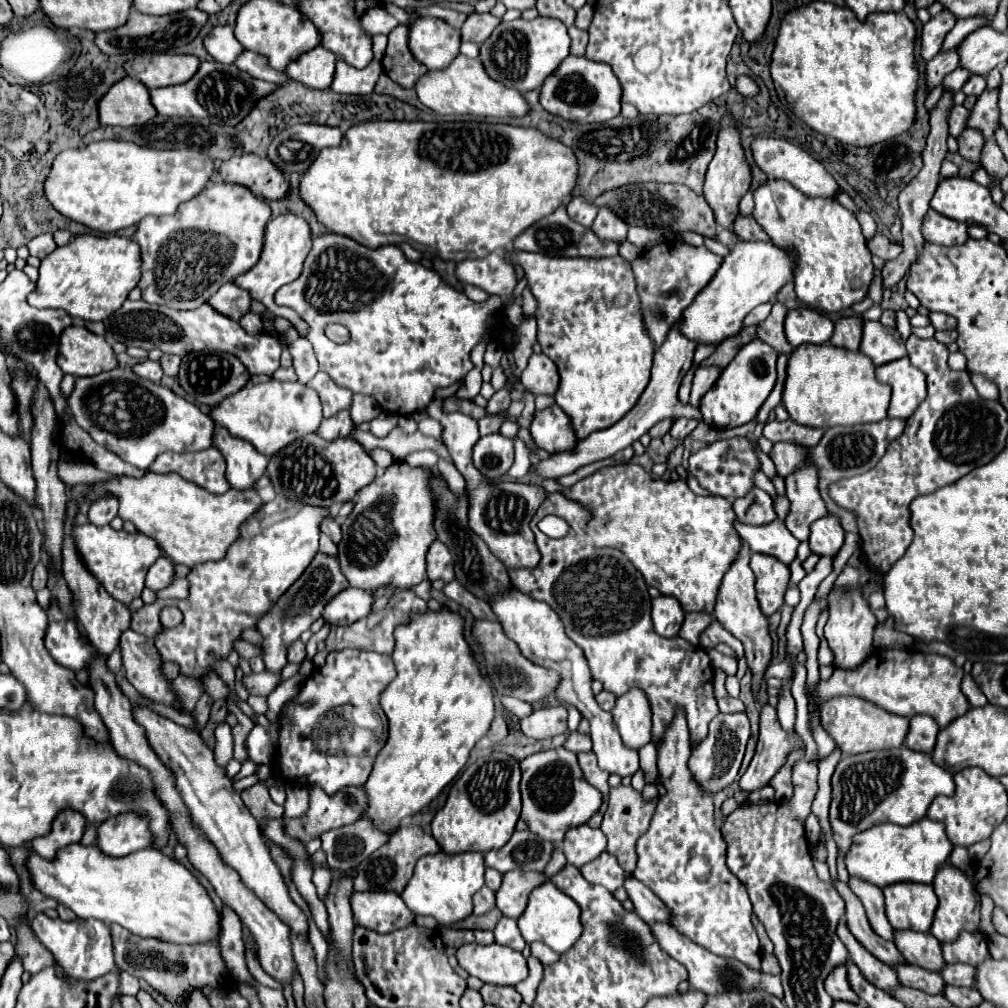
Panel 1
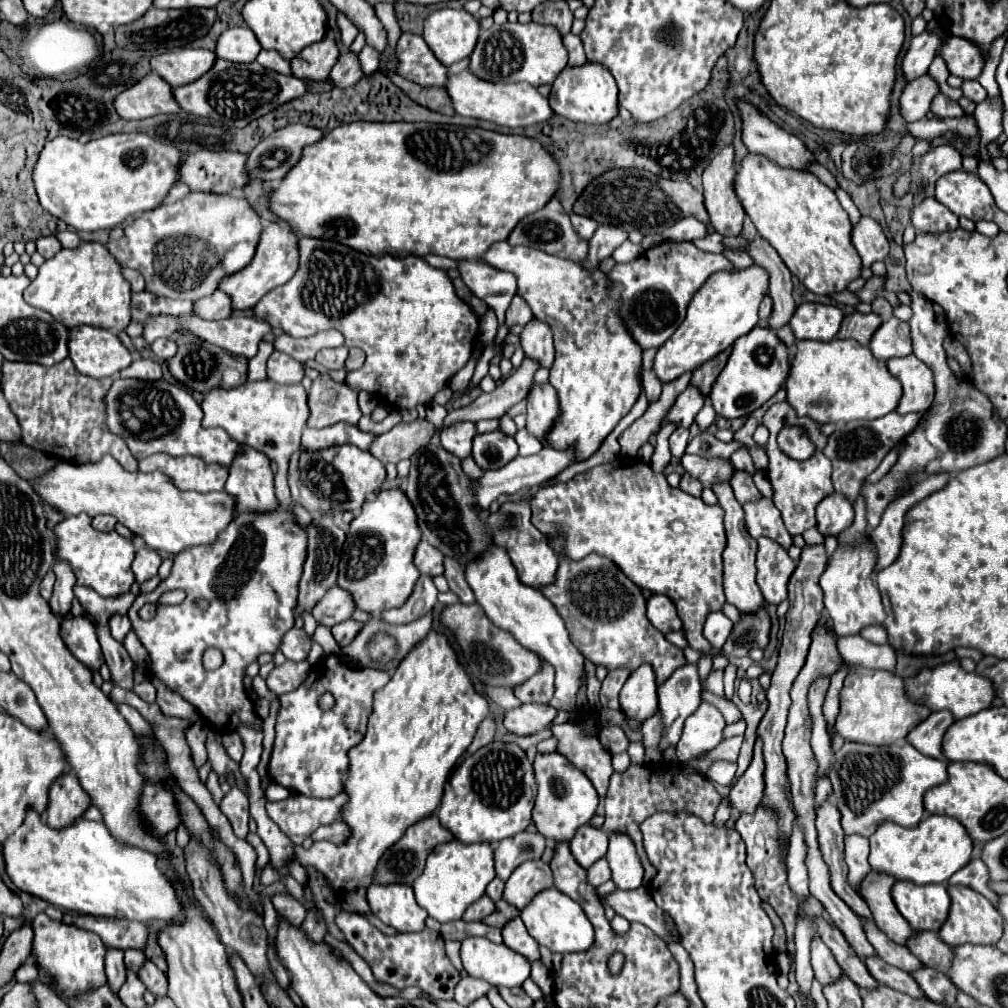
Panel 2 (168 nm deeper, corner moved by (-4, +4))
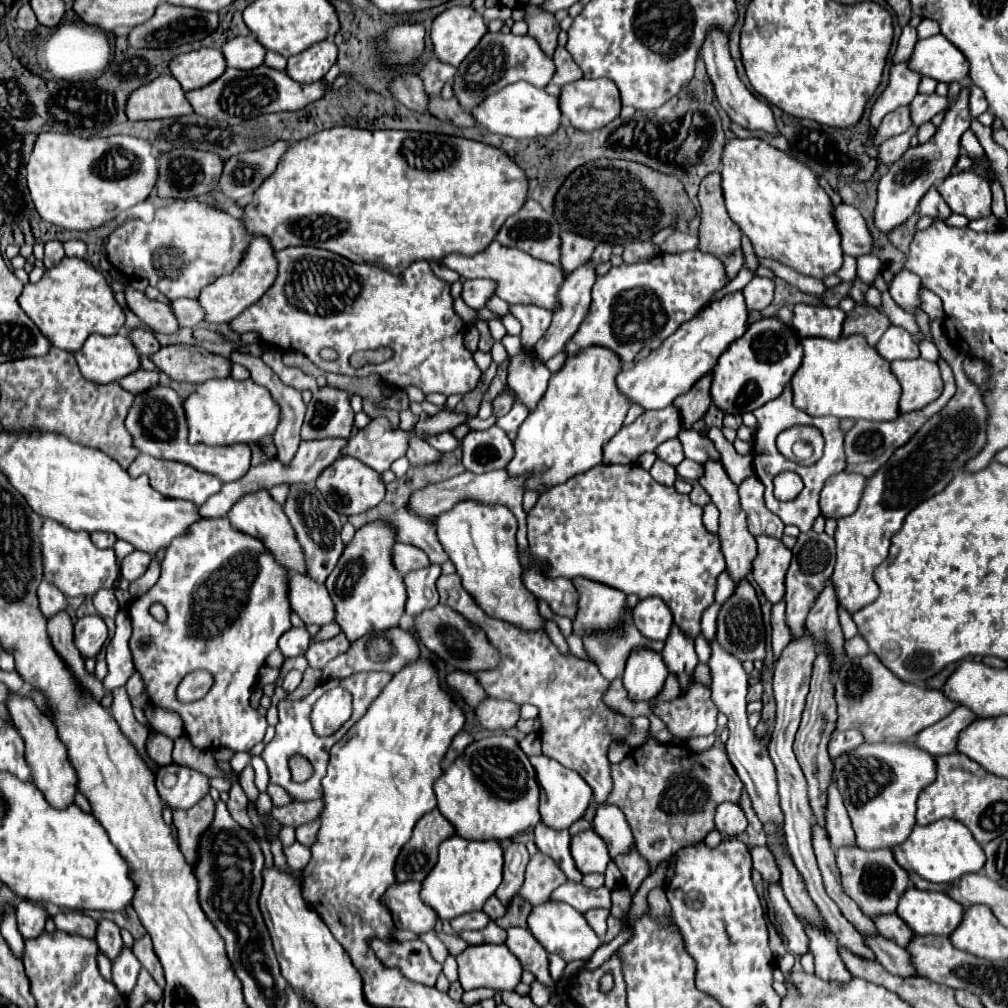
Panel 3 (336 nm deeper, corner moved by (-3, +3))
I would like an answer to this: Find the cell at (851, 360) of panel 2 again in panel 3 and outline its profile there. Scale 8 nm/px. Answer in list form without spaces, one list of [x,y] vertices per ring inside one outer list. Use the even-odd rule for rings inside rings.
[[[853,334],[839,340],[827,338],[803,338],[801,346],[805,350],[803,364],[795,372],[793,386],[793,404],[795,408],[811,414],[811,416],[837,416],[837,418],[853,418],[853,420],[895,420],[899,416],[899,396],[901,386],[893,376],[889,362],[879,356],[879,352],[867,344],[863,334]]]

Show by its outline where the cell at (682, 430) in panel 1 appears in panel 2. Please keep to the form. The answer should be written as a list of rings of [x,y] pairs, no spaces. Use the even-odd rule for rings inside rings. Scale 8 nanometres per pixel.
[[[678,427],[670,435],[670,451],[672,451],[674,457],[682,457],[684,455],[686,445],[688,445],[688,435],[690,435],[690,429],[686,429],[686,427]]]

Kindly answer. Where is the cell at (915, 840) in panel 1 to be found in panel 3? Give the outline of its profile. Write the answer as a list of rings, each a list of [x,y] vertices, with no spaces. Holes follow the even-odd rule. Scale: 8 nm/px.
[[[937,820],[929,826],[915,826],[909,838],[903,844],[895,846],[893,856],[901,868],[913,870],[921,878],[939,884],[949,884],[961,878],[963,874],[981,872],[985,864],[983,848],[977,844],[969,828],[957,820]]]

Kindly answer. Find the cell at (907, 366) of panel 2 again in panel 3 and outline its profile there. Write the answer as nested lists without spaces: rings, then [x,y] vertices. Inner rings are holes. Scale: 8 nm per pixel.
[[[923,358],[895,360],[891,362],[891,370],[901,384],[901,412],[919,410],[943,392],[943,380],[935,362]]]

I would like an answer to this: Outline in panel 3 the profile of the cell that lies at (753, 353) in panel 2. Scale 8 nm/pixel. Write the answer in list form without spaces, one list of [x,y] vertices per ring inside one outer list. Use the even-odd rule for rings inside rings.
[[[777,316],[761,318],[749,324],[745,334],[731,342],[731,346],[719,356],[719,362],[713,368],[711,400],[727,414],[753,412],[783,392],[801,366],[801,360],[803,348],[793,326],[783,324]]]

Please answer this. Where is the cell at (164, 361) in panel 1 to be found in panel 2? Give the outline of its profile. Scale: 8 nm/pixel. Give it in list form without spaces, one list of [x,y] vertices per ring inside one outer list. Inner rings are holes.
[[[156,339],[152,343],[152,351],[162,363],[168,363],[172,359],[172,355],[176,355],[178,345],[174,343],[174,339]]]

